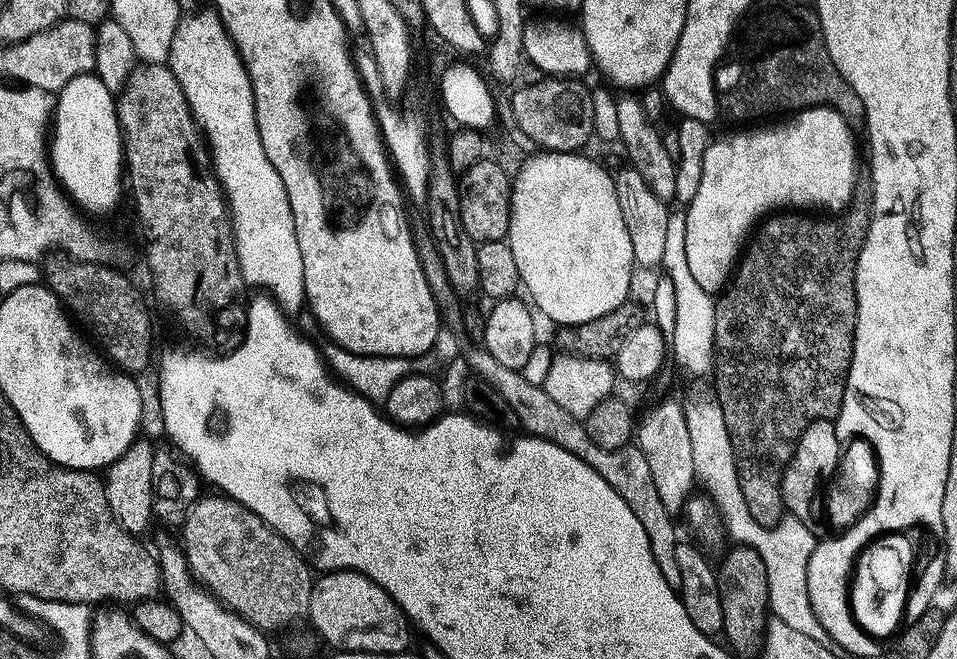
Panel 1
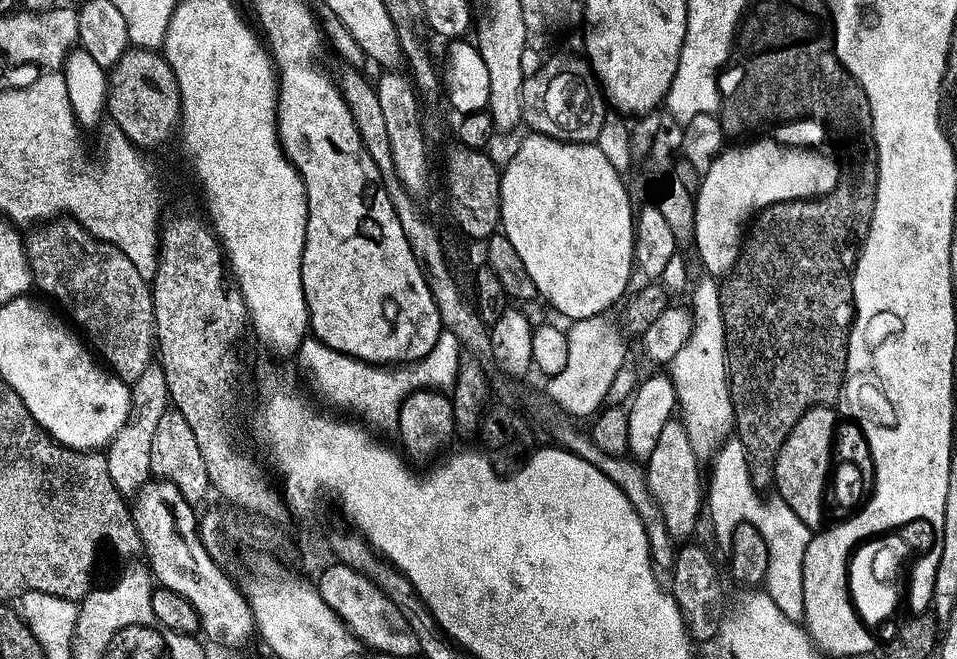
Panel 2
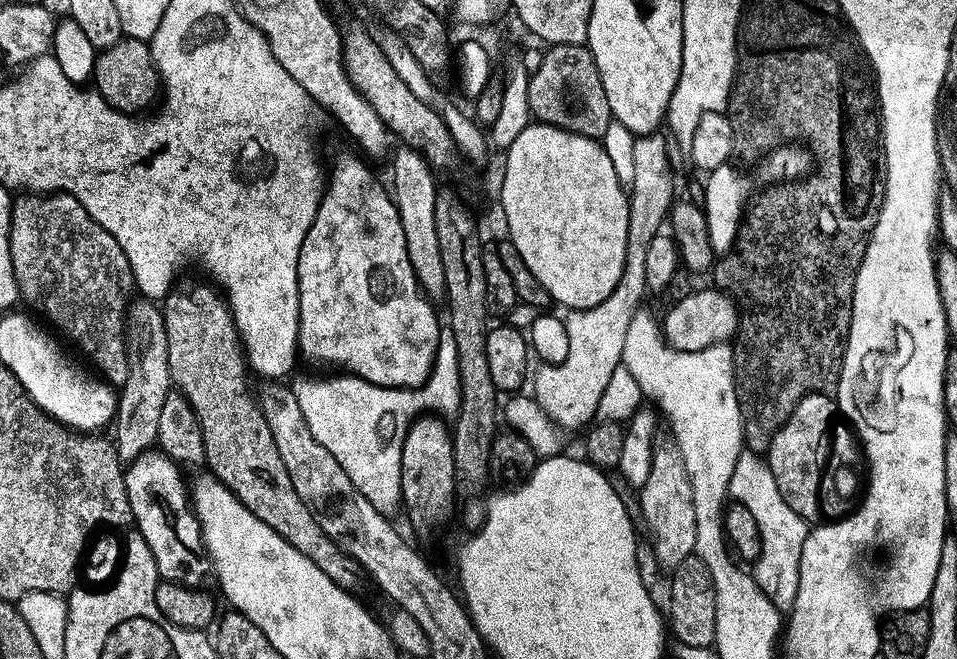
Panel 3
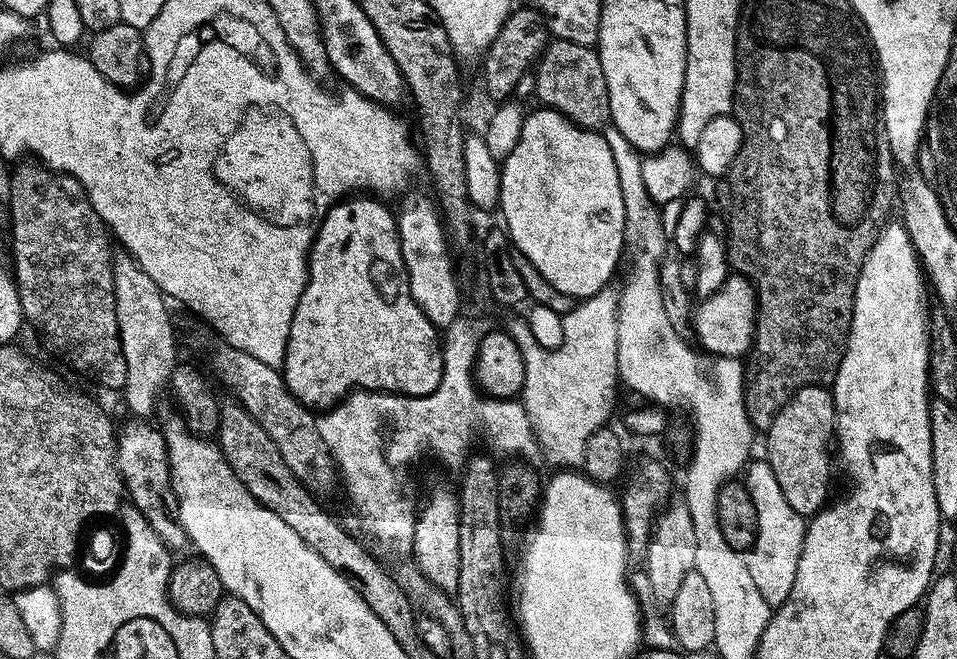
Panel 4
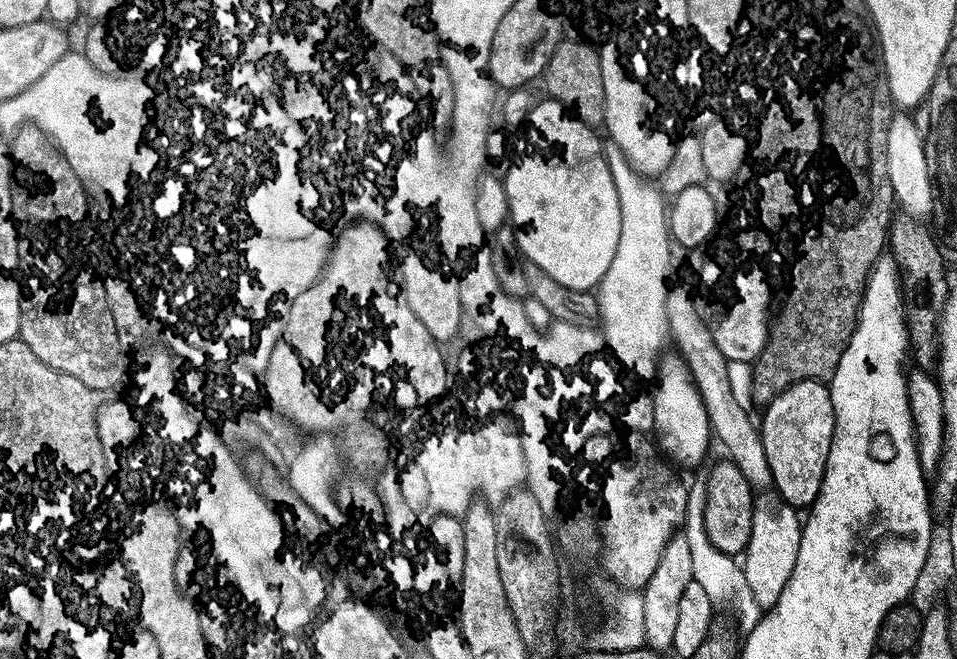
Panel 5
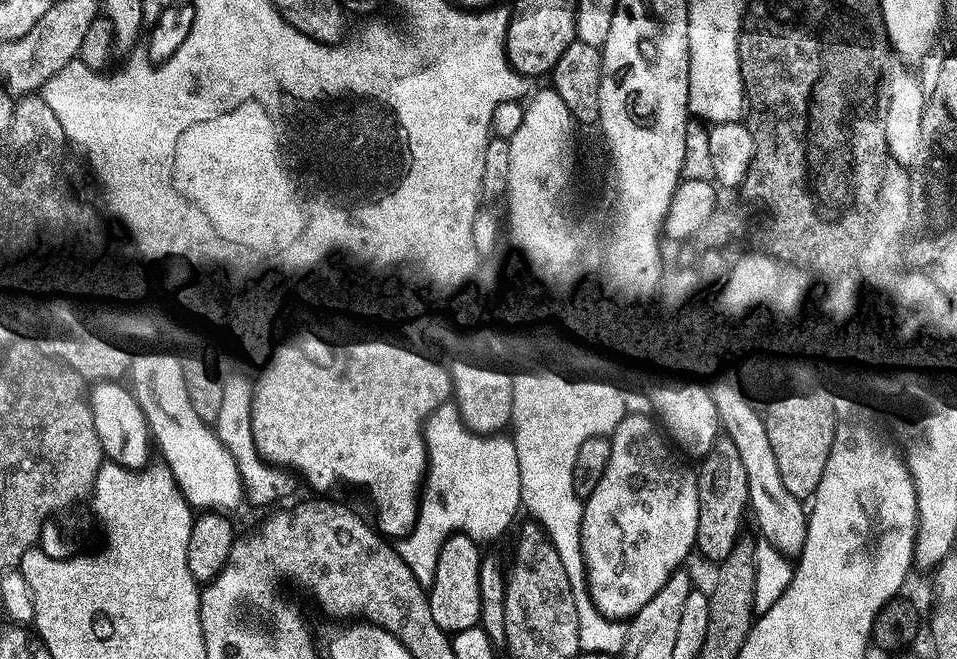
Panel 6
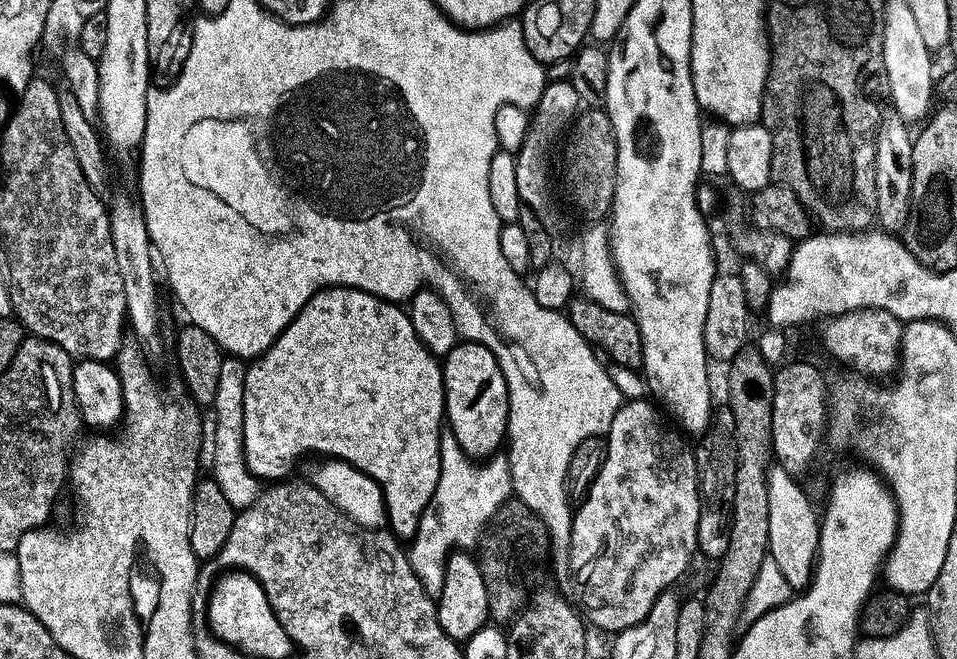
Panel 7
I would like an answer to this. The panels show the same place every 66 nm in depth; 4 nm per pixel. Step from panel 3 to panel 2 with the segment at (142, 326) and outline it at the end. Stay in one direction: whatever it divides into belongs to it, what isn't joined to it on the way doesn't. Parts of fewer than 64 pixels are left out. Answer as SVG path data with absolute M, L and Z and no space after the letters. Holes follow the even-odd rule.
M158 366L150 367L136 384L131 385L132 405L127 422L109 444L107 451L110 478L125 498L134 498L144 485L151 481L151 447L154 446L155 431L158 430L162 414L170 411L170 397L166 386L166 374Z

